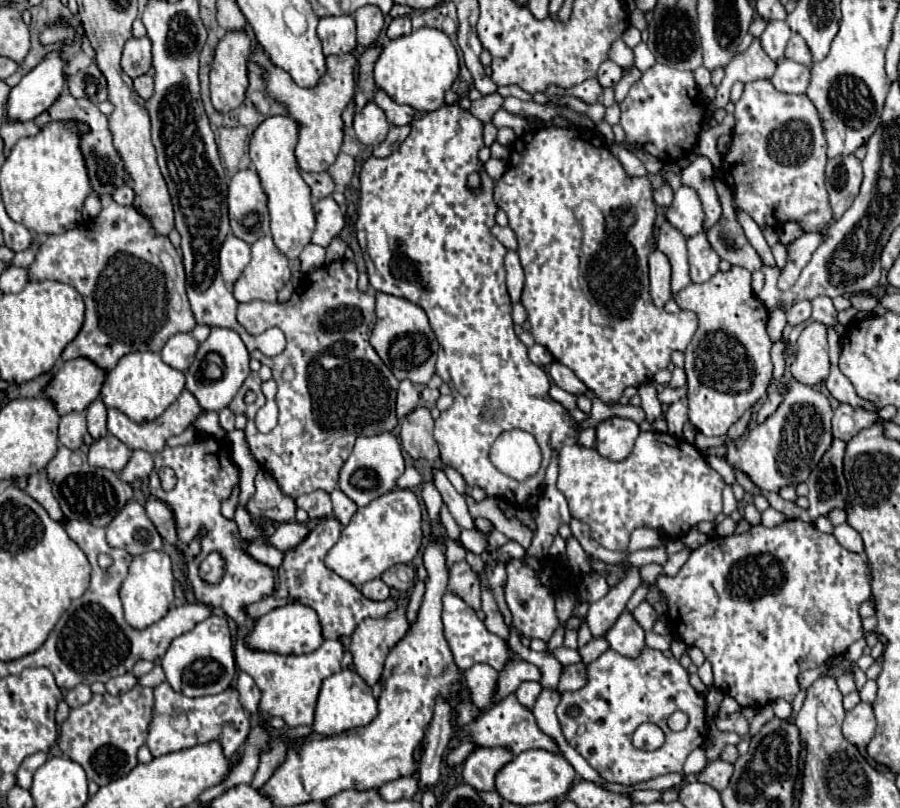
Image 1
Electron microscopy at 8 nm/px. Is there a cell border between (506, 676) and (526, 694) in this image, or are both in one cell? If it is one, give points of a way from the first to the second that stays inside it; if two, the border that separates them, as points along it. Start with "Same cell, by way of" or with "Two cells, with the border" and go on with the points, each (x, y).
Two cells, with the border (515, 694), (515, 691), (517, 691), (519, 685), (522, 685), (525, 681), (540, 682)

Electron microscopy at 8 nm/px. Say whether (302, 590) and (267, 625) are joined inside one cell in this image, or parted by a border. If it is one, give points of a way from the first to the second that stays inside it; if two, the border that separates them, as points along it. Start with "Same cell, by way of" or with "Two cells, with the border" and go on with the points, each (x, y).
Two cells, with the border (258, 619), (277, 607), (298, 601), (315, 609), (321, 622), (324, 640)

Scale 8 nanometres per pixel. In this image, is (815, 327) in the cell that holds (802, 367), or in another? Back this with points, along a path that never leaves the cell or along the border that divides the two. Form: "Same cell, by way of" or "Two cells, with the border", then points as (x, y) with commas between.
Same cell, by way of (812, 347)

